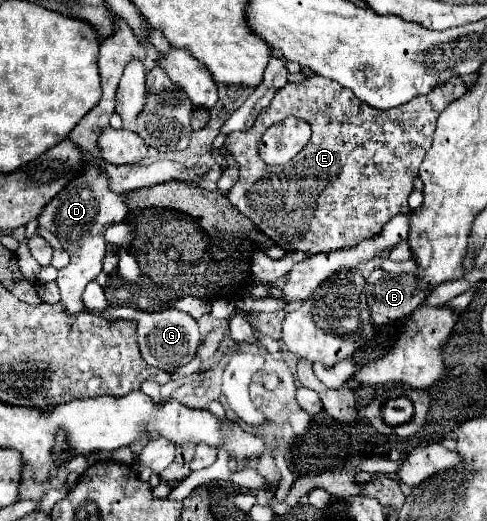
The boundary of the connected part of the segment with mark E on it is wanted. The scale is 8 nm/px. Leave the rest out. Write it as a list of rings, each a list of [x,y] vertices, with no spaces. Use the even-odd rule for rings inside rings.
[[[313,75],[301,83],[287,83],[281,87],[271,105],[265,107],[249,131],[235,131],[227,137],[225,147],[233,153],[235,161],[241,167],[239,181],[229,191],[229,201],[247,215],[273,243],[281,245],[285,253],[331,253],[339,249],[349,249],[361,241],[381,233],[385,223],[395,215],[407,215],[411,209],[407,197],[413,191],[413,179],[419,173],[419,165],[433,141],[435,123],[439,113],[457,97],[467,91],[461,77],[437,85],[437,89],[427,95],[413,97],[397,109],[373,109],[363,101],[357,101],[351,89],[341,87],[337,81]],[[285,117],[307,117],[311,123],[309,143],[287,163],[287,165],[267,165],[259,159],[257,143],[261,135],[275,123]]]

